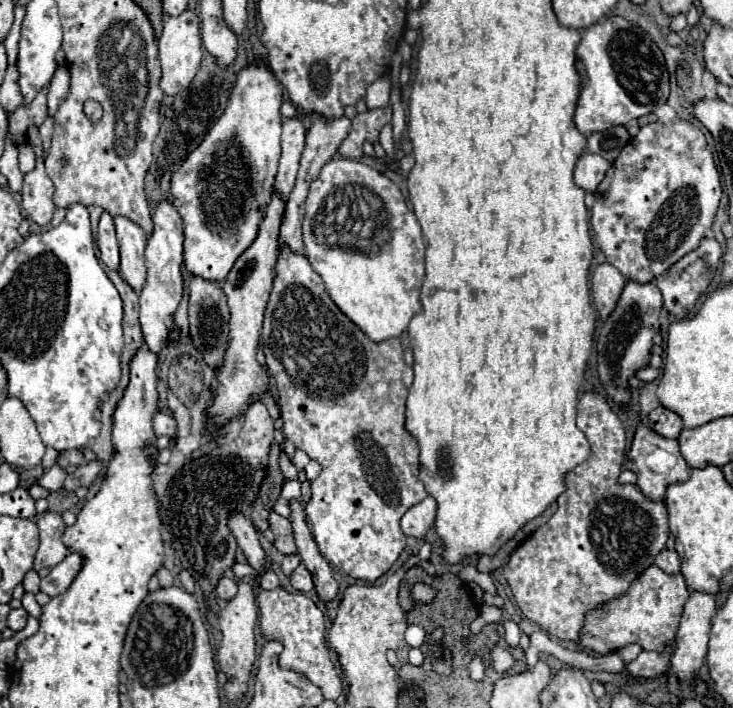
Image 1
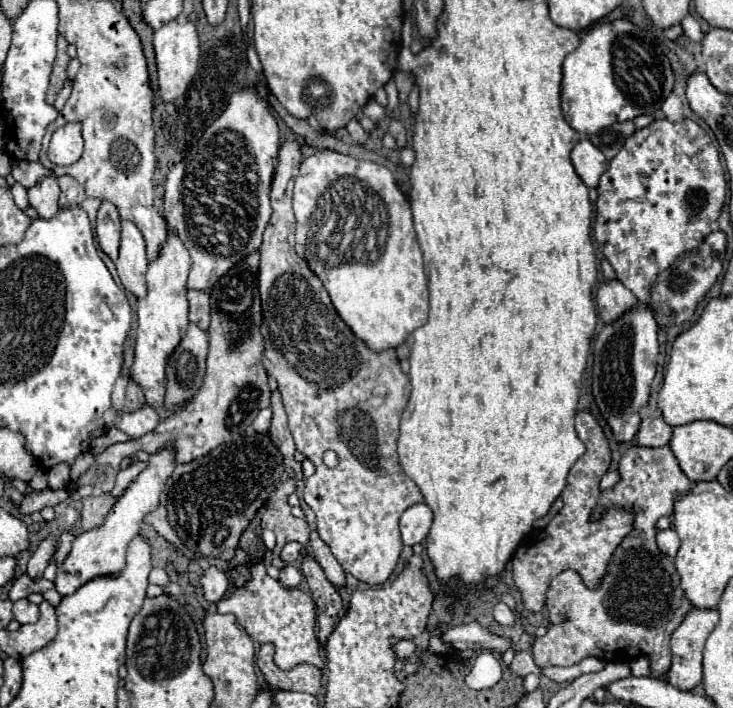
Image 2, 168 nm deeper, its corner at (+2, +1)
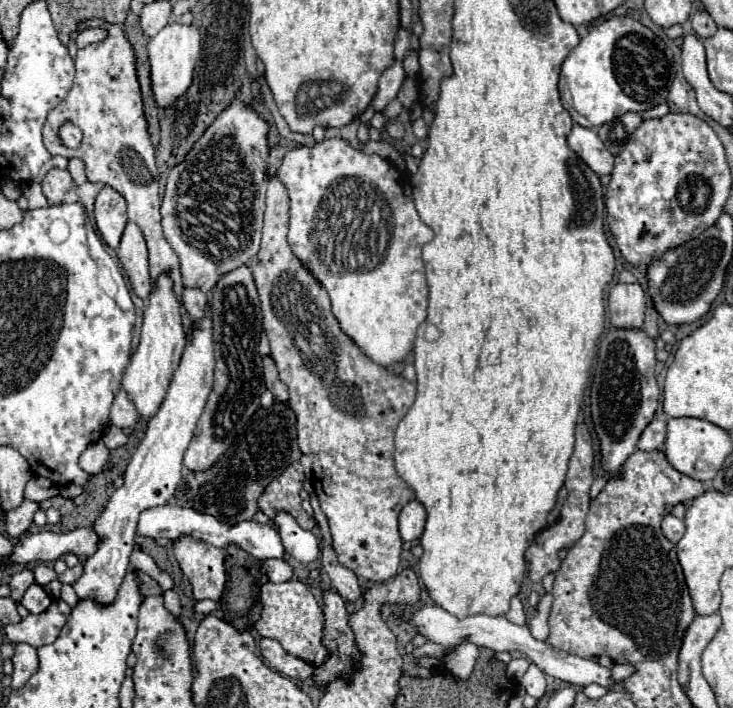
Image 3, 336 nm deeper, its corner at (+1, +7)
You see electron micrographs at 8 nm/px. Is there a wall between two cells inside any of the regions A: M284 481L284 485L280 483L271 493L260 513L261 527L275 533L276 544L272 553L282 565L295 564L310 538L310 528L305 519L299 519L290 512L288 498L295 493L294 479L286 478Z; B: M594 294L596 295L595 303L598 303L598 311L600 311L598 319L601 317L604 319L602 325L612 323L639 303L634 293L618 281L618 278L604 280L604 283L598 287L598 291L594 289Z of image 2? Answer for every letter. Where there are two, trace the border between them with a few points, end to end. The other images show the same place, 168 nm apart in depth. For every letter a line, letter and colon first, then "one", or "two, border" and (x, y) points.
A: two, border (302, 546), (299, 542), (288, 542), (281, 549), (278, 557)
B: one

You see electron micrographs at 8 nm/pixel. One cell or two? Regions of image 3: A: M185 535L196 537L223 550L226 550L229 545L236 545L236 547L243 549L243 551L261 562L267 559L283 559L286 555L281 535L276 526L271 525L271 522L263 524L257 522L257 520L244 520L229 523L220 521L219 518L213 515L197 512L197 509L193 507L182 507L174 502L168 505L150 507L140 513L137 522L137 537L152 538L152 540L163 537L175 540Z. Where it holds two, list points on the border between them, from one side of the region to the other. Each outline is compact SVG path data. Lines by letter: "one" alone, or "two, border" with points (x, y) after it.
A: one

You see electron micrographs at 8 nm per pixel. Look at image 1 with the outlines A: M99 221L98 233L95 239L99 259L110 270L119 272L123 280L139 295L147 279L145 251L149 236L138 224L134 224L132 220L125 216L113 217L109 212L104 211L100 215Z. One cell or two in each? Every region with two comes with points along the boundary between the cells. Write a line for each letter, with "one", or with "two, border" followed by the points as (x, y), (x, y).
A: two, border (114, 217), (114, 232), (118, 243), (118, 270)

